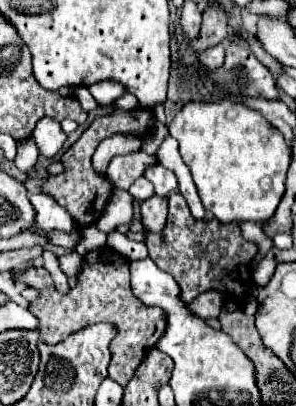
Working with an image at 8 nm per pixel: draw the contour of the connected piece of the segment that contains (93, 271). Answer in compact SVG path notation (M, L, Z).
M101 247L89 255L85 255L83 269L77 277L77 285L67 293L61 295L53 287L51 275L45 267L29 267L25 273L17 275L17 281L35 287L41 291L41 297L31 303L31 311L41 321L39 337L45 343L57 343L77 329L83 329L91 323L109 321L117 327L117 337L111 341L111 363L109 363L109 377L123 387L131 381L137 367L141 365L147 347L155 347L159 337L165 333L165 315L157 307L145 307L129 287L129 263L123 255L115 249Z

